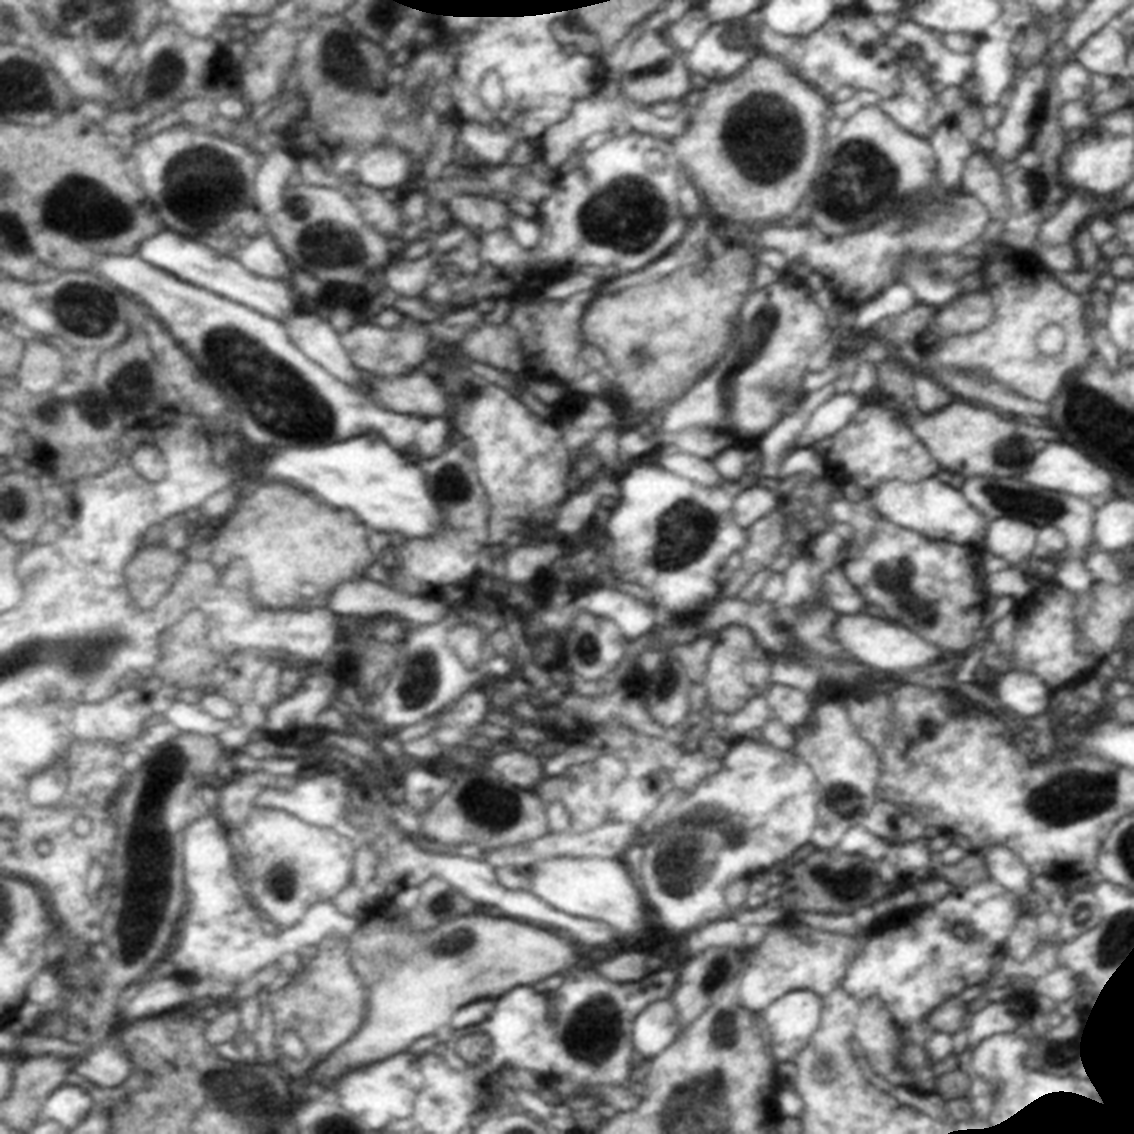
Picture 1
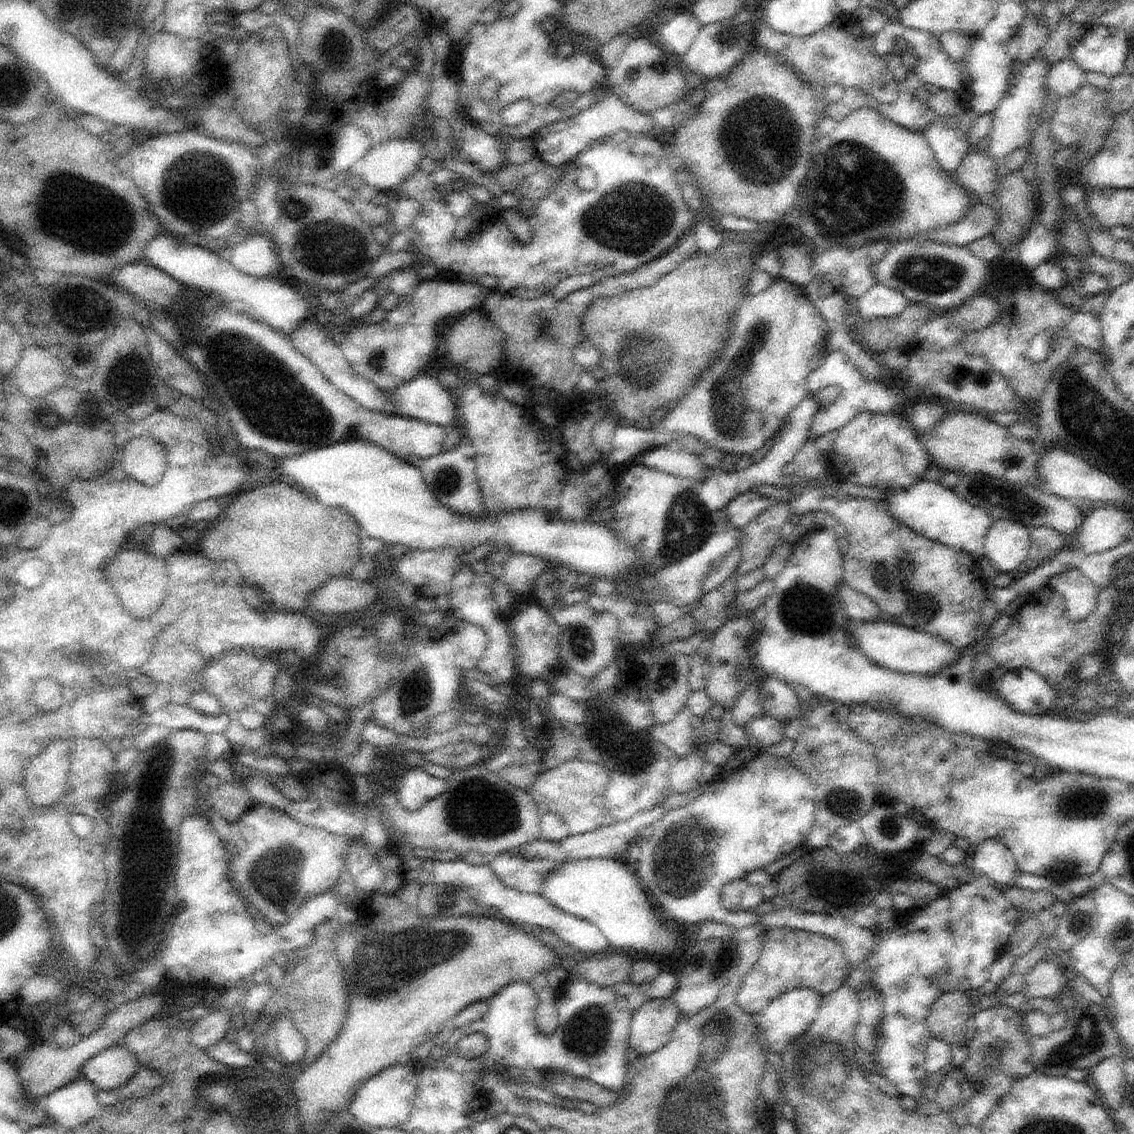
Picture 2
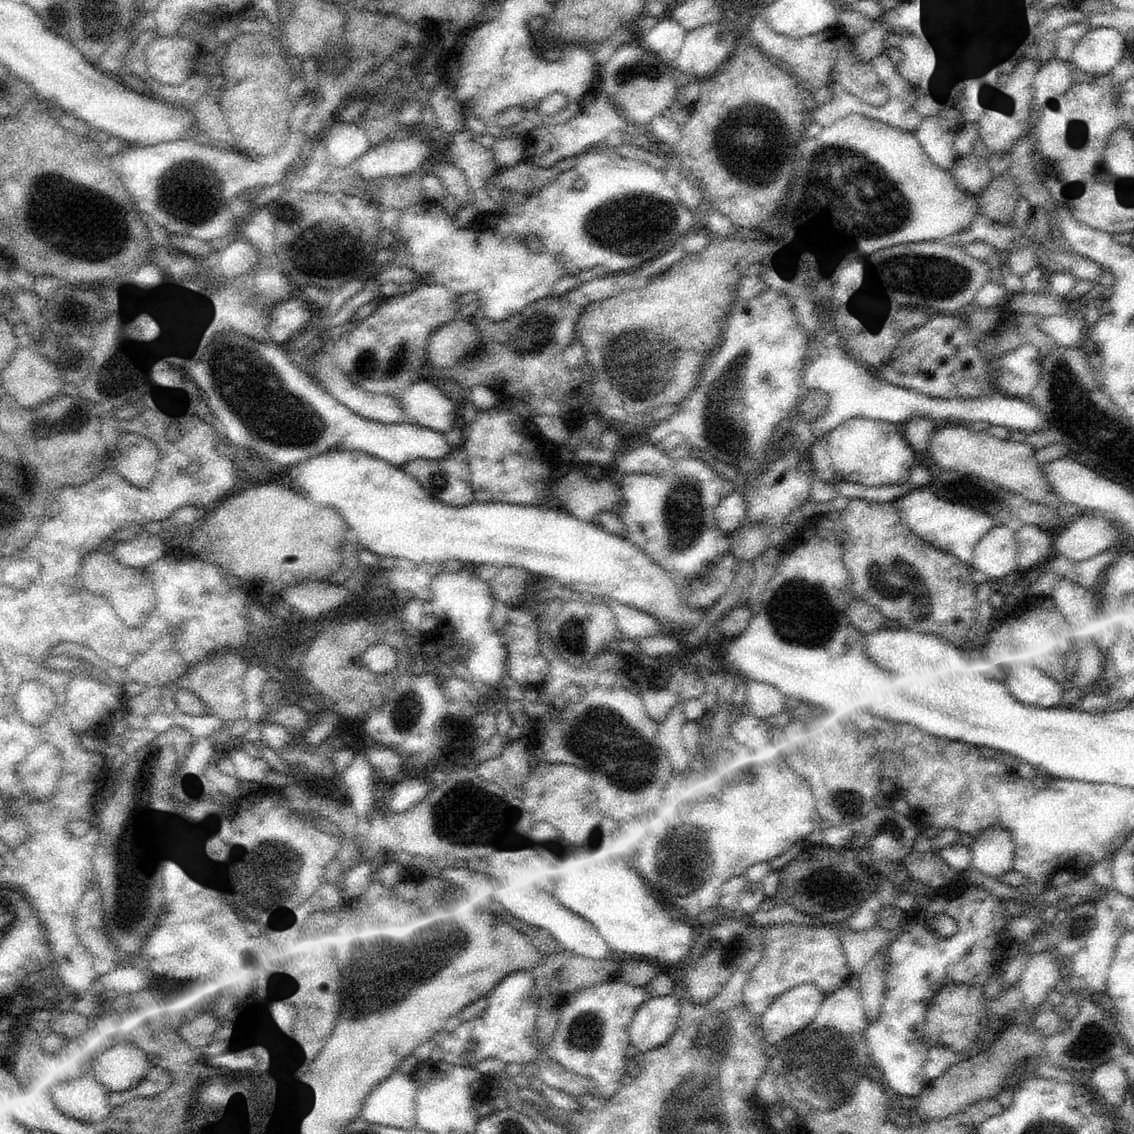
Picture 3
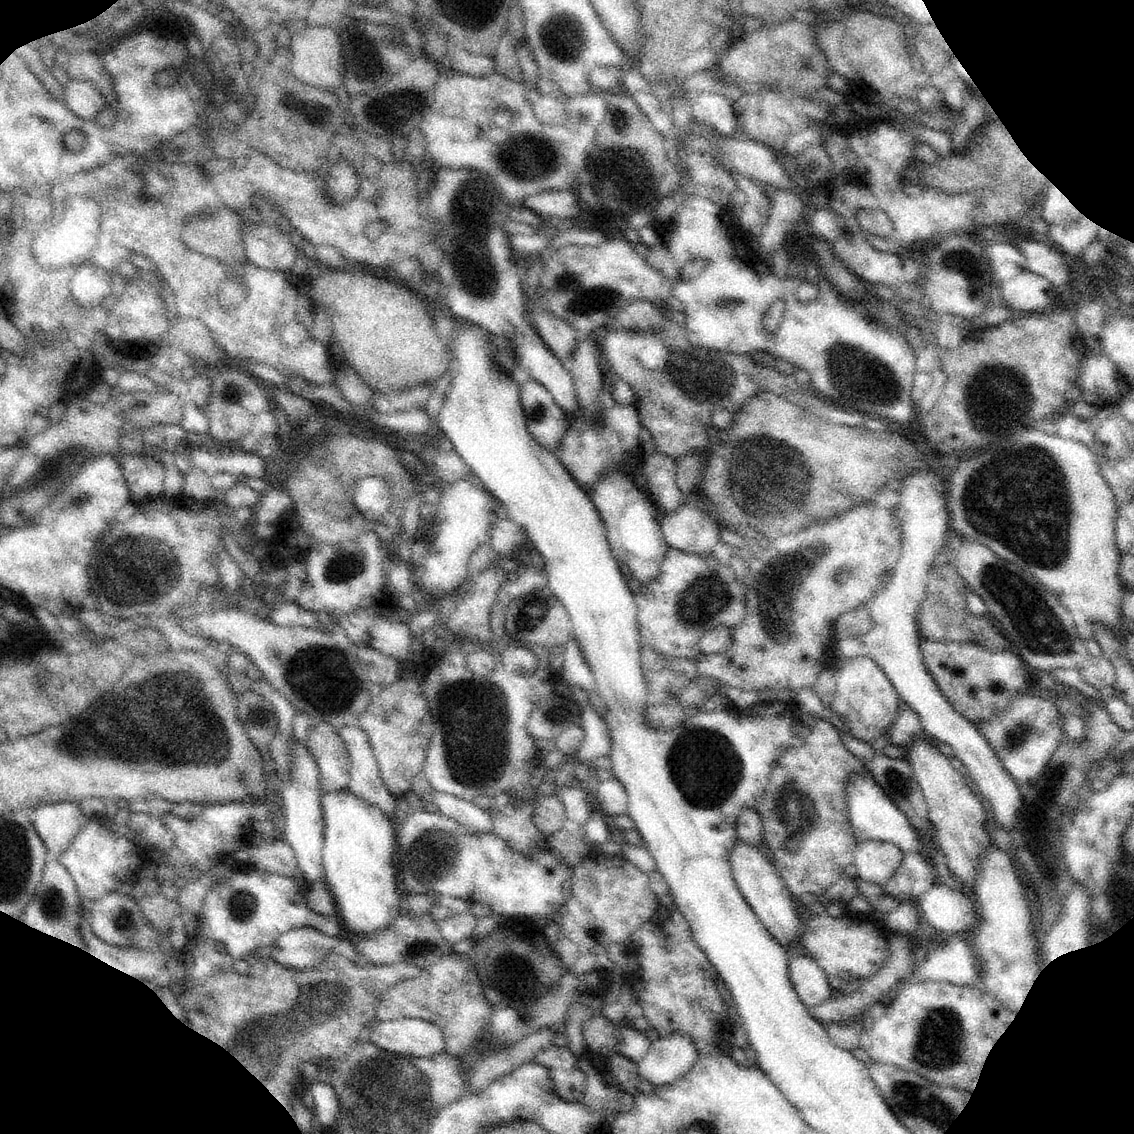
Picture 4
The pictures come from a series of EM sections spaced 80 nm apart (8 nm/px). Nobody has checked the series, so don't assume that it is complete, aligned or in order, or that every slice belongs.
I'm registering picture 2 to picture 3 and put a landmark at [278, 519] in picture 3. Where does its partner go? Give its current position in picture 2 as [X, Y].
[283, 517]

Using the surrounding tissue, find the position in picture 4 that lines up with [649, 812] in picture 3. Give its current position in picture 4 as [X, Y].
[459, 796]

